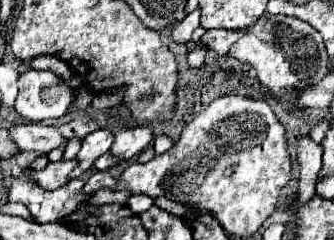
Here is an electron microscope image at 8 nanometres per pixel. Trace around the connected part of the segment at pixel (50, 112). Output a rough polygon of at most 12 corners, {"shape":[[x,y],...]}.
{"shape":[[54,71],[18,79],[16,111],[28,121],[58,119],[72,87]]}

